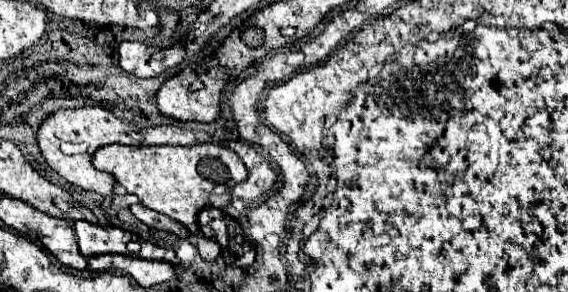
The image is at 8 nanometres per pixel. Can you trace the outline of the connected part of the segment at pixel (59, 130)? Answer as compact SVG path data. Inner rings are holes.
M78 108L78 110L58 110L44 120L38 130L38 146L48 162L48 166L66 178L70 184L80 186L82 190L96 192L100 196L114 196L116 178L106 172L98 172L92 164L94 152L106 144L146 144L144 132L136 126L124 124L110 110L96 108Z

